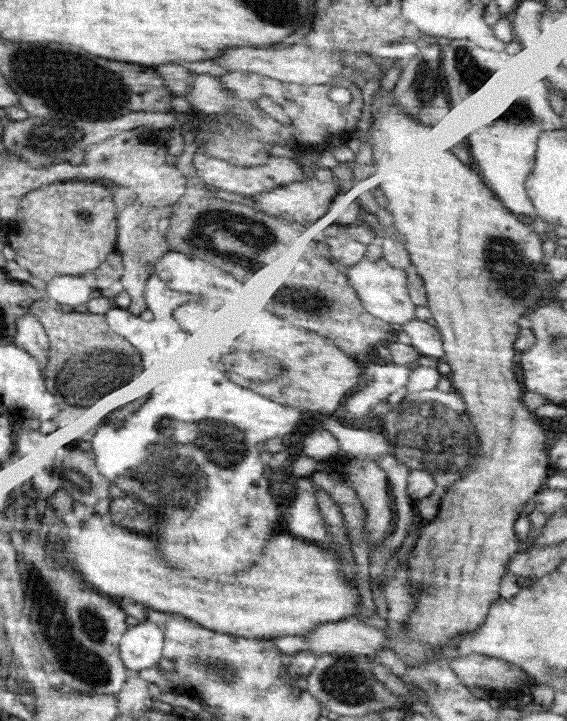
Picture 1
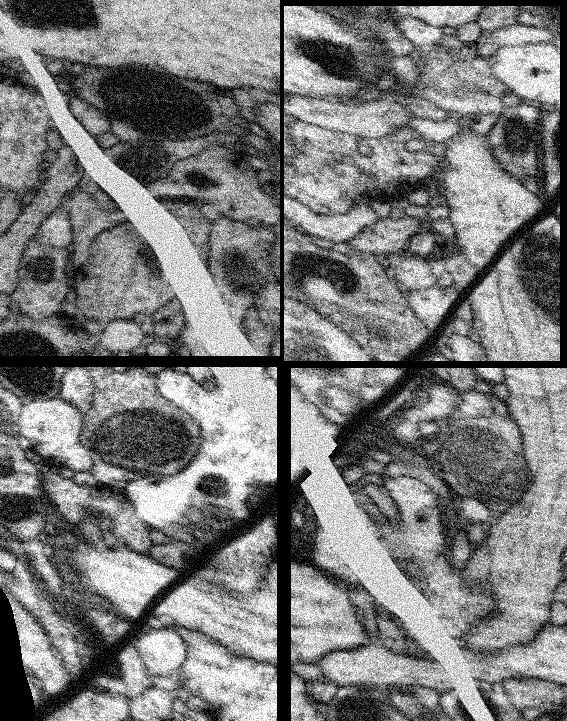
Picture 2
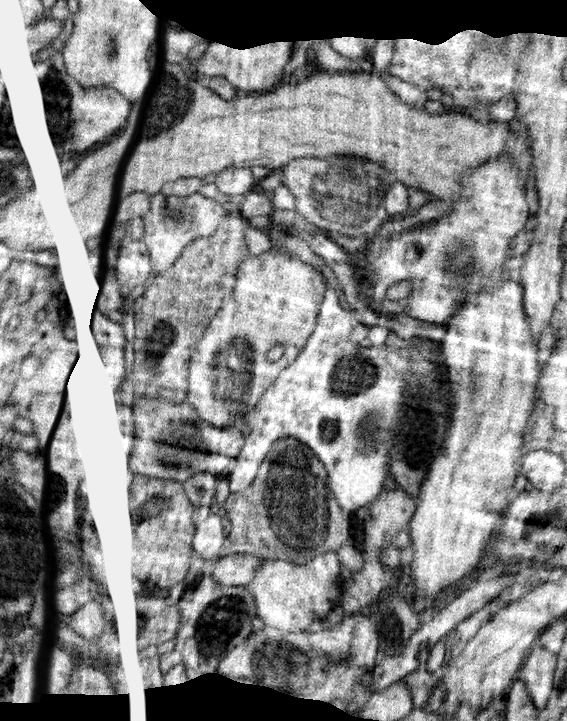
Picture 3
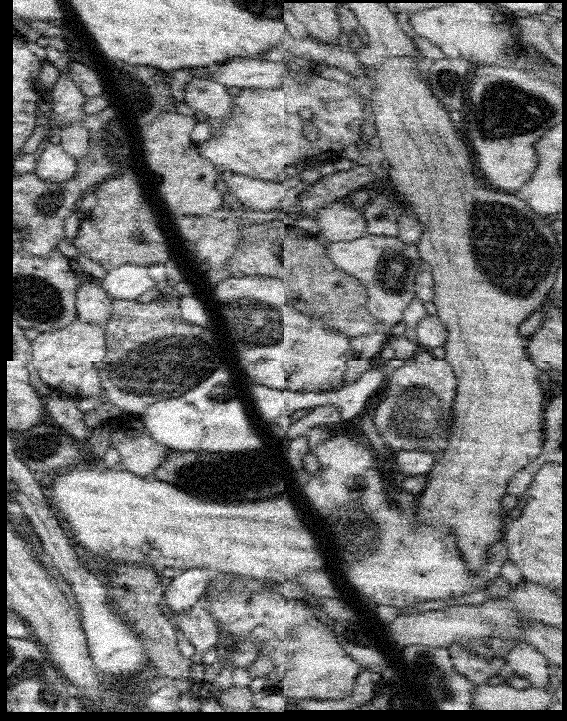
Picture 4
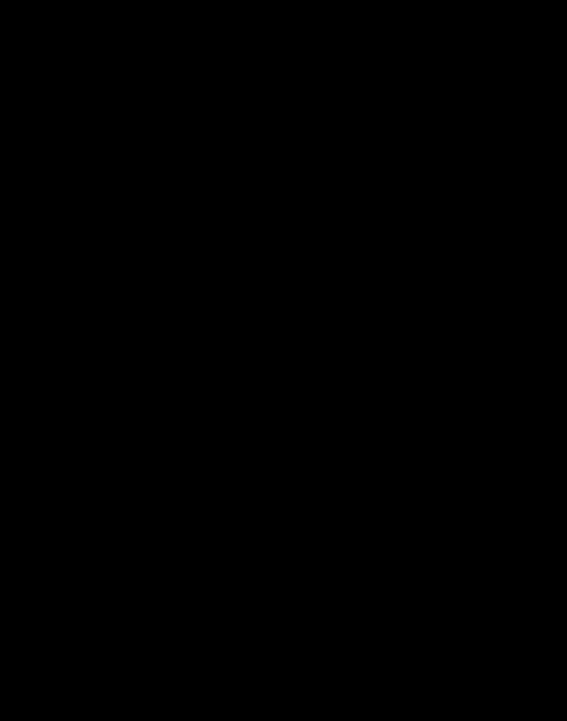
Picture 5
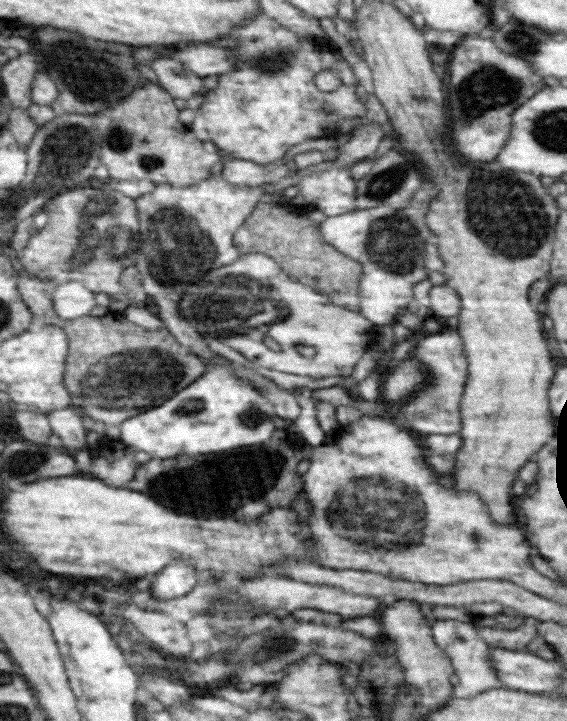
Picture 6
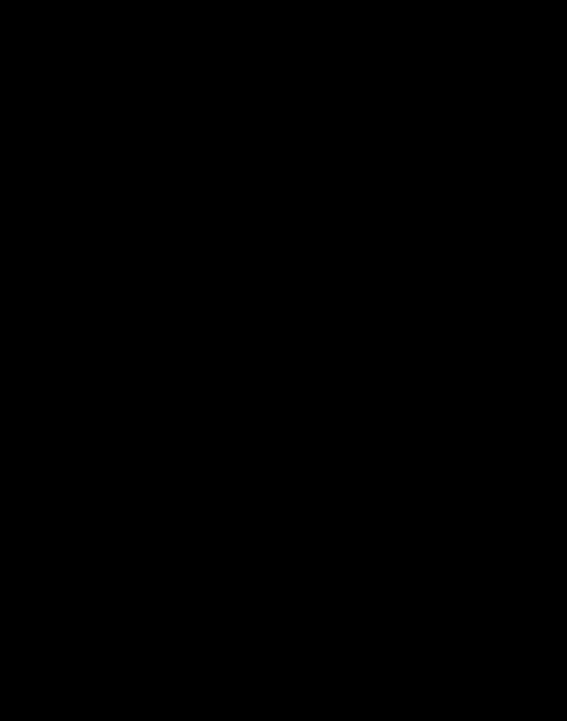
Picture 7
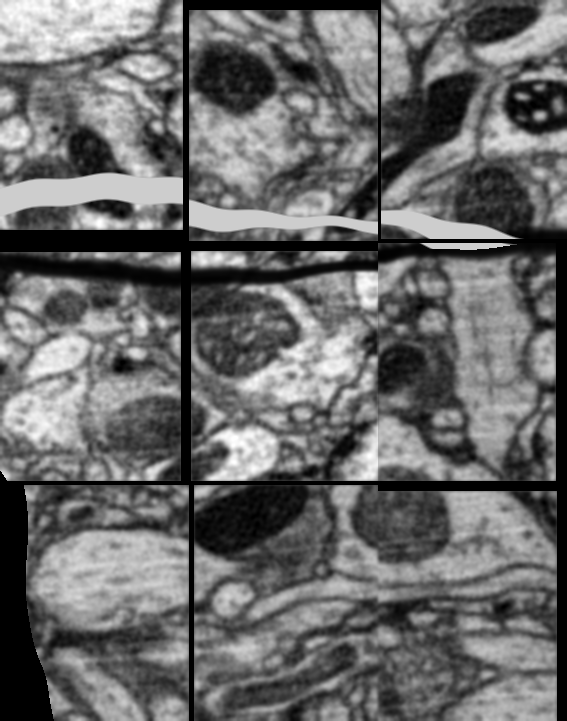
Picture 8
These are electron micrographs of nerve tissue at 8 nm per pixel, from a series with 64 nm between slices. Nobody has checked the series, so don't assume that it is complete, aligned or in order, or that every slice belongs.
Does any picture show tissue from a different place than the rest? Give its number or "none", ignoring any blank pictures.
none

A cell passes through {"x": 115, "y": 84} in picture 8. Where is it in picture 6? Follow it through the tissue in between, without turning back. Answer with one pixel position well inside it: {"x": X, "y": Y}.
{"x": 180, "y": 83}

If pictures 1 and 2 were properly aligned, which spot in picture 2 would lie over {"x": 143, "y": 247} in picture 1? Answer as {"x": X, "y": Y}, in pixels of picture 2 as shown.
{"x": 239, "y": 270}

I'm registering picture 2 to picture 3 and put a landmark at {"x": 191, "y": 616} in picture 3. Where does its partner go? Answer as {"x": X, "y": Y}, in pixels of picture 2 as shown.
{"x": 40, "y": 326}

